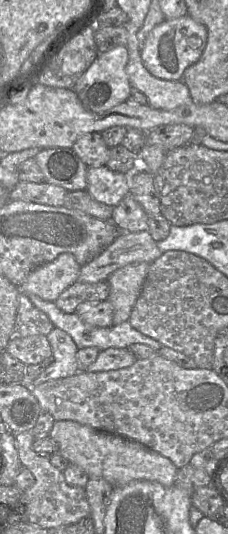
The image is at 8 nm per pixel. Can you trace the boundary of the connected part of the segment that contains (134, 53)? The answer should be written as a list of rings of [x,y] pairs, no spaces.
[[[131,30],[126,47],[129,57],[125,70],[129,82],[133,88],[138,89],[147,97],[149,106],[159,110],[173,110],[192,102],[189,89],[182,80],[160,79],[145,68],[136,31]]]

